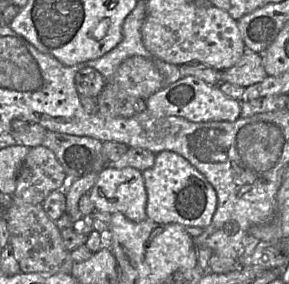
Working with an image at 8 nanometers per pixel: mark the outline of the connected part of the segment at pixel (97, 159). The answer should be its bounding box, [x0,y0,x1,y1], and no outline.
[41,130,107,180]

